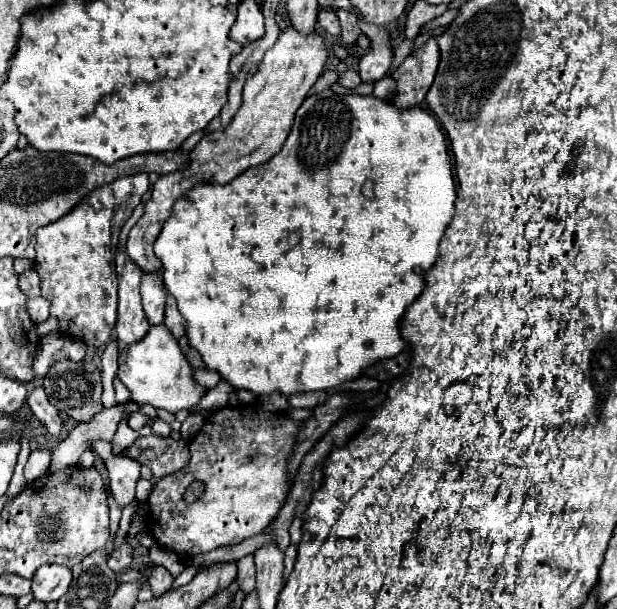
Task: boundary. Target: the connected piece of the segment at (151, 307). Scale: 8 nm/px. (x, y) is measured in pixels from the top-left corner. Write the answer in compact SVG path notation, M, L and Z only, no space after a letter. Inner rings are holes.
M143 274L141 296L143 296L143 310L145 310L149 324L151 326L163 324L165 290L163 290L163 282L157 274Z

